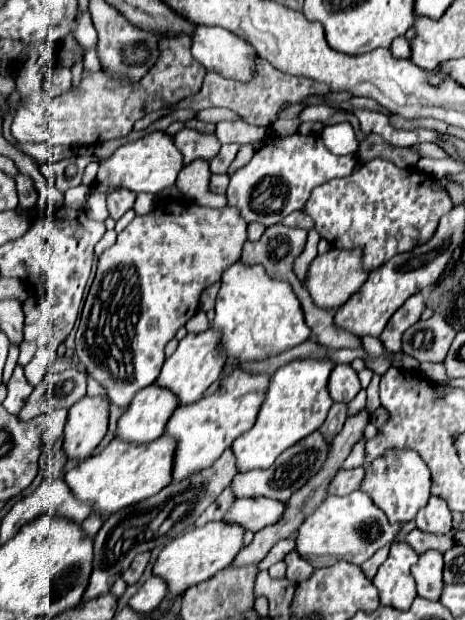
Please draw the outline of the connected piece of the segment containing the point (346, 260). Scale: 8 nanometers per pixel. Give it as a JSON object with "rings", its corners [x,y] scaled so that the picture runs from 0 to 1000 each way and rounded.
{"rings":[[[708,402],[699,411],[682,411],[673,424],[665,427],[660,447],[656,447],[656,466],[665,469],[677,495],[686,498],[725,498],[733,495],[755,476],[772,469],[772,463],[785,456],[789,437],[776,431],[776,408],[763,405],[738,405],[738,402]]]}

